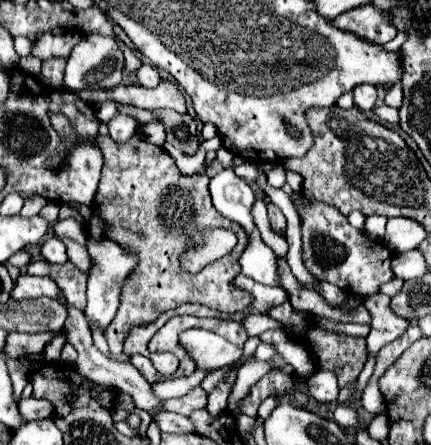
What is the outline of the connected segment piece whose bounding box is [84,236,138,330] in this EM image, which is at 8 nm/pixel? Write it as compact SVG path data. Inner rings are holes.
M88 236L86 248L88 248L90 258L92 258L92 270L88 272L88 290L86 290L86 294L88 294L88 306L86 306L84 314L86 314L86 318L96 320L102 330L106 330L106 326L116 316L116 310L120 306L122 286L124 286L126 278L130 276L130 272L138 266L138 258L134 254L130 254L128 250L124 250L114 240L106 238L106 236L100 238L100 240Z

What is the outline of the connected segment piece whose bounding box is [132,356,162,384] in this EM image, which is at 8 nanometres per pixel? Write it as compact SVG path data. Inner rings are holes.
M132 356L132 364L140 370L140 374L144 376L144 378L148 378L148 382L160 382L162 380L162 374L158 374L156 372L156 368L152 366L152 362L148 360L148 358L134 358Z

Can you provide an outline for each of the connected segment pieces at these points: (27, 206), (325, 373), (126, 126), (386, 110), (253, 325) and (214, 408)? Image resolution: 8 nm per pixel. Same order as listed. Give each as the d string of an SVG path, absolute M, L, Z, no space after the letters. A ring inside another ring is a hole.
M34 196L34 198L24 198L24 208L20 210L22 216L30 218L30 216L36 216L40 212L40 208L44 208L48 204L46 198L42 196Z
M318 370L314 376L308 378L306 384L308 384L308 394L314 396L320 403L336 401L340 392L334 370Z
M116 114L110 122L108 122L108 128L110 128L110 138L114 142L128 142L134 132L138 130L138 122L132 118L132 116L126 116L126 114Z
M385 104L376 107L374 112L383 122L397 124L399 121L398 110Z
M250 314L244 320L244 328L248 332L248 336L258 336L264 330L284 330L284 326L276 320L272 320L270 316L260 316L260 314Z
M232 372L226 380L222 380L216 390L208 396L208 404L206 404L206 410L212 418L220 416L220 412L226 410L226 404L228 404L228 396L230 396L230 390L234 386L234 380L236 380L236 372Z

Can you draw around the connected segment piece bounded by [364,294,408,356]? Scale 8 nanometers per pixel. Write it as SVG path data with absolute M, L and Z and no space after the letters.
M372 294L364 298L364 306L372 314L372 324L370 324L370 334L366 336L366 348L368 356L374 356L380 348L396 340L406 328L408 322L400 316L396 316L390 306L390 298L384 294Z

